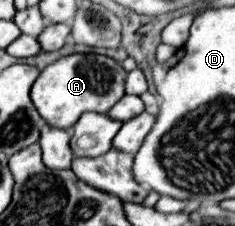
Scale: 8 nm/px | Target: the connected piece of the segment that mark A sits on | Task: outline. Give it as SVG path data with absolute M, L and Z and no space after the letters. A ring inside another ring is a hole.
M72 53L48 65L38 75L38 79L32 85L30 97L36 111L42 115L42 119L48 125L58 129L68 129L86 111L108 113L108 109L124 95L124 79L126 79L126 71L114 59L96 53L88 53L88 55Z

